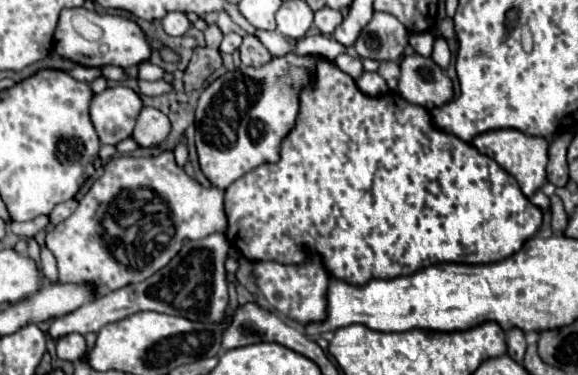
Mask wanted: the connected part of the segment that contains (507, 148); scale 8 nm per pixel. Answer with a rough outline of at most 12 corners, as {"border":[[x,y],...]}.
{"border":[[517,129],[473,145],[531,197],[547,181],[547,141]]}

